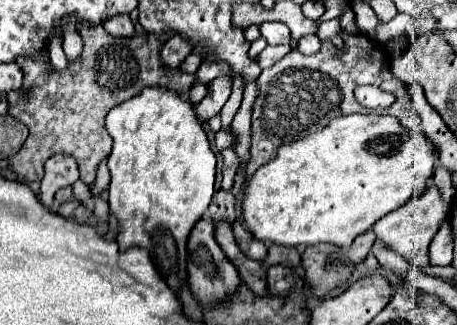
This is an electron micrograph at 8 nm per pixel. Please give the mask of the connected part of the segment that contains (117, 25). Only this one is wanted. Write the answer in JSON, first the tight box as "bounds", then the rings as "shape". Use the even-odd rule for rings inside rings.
{"bounds":[103,16,135,38],"shape":[[[113,16],[111,20],[107,20],[105,24],[103,24],[103,28],[109,32],[109,34],[113,34],[113,36],[117,36],[117,38],[133,38],[135,36],[135,28],[133,28],[133,22],[129,20],[129,16]]]}

